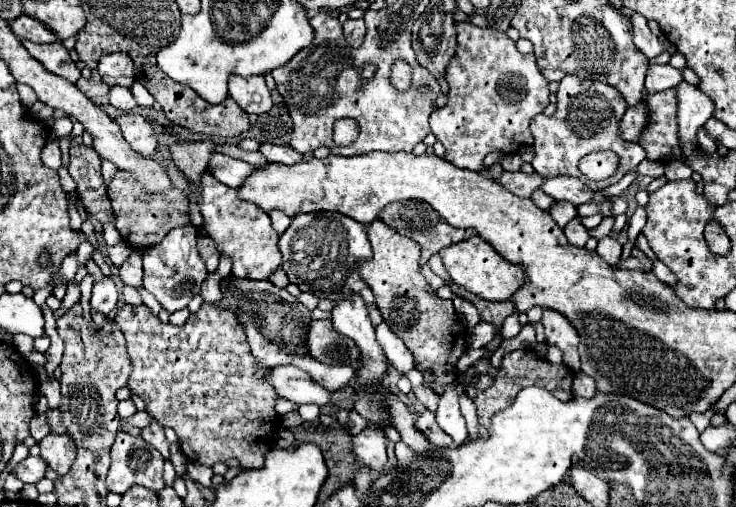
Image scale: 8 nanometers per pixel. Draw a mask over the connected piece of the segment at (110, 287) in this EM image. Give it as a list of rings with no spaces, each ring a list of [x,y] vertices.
[[[104,277],[100,283],[94,283],[92,289],[92,309],[102,315],[110,315],[116,309],[118,291],[110,277]]]

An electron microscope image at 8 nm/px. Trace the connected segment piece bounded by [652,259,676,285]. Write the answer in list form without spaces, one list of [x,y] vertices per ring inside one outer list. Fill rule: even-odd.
[[[654,259],[652,265],[654,265],[654,275],[656,275],[660,281],[664,281],[666,285],[674,285],[674,283],[676,283],[676,277],[668,271],[668,267],[666,267],[660,259]]]

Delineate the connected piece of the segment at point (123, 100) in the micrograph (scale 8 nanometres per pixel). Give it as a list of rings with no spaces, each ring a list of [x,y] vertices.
[[[112,87],[108,93],[108,99],[110,99],[110,105],[114,105],[120,111],[130,111],[132,107],[136,107],[136,101],[128,87]]]

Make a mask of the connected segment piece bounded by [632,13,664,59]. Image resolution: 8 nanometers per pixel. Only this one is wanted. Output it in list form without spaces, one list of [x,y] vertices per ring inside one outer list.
[[[632,15],[632,25],[634,25],[634,45],[648,57],[656,57],[664,51],[664,47],[658,43],[658,39],[650,33],[648,21],[642,15]]]

